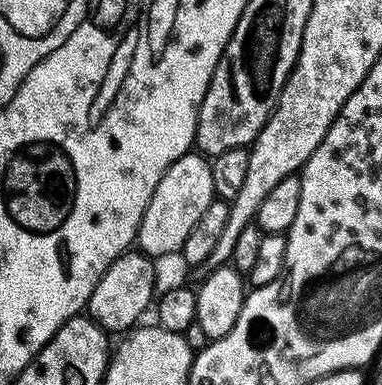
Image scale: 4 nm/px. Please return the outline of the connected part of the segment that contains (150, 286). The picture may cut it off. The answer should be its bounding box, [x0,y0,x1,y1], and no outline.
[86,248,157,331]

